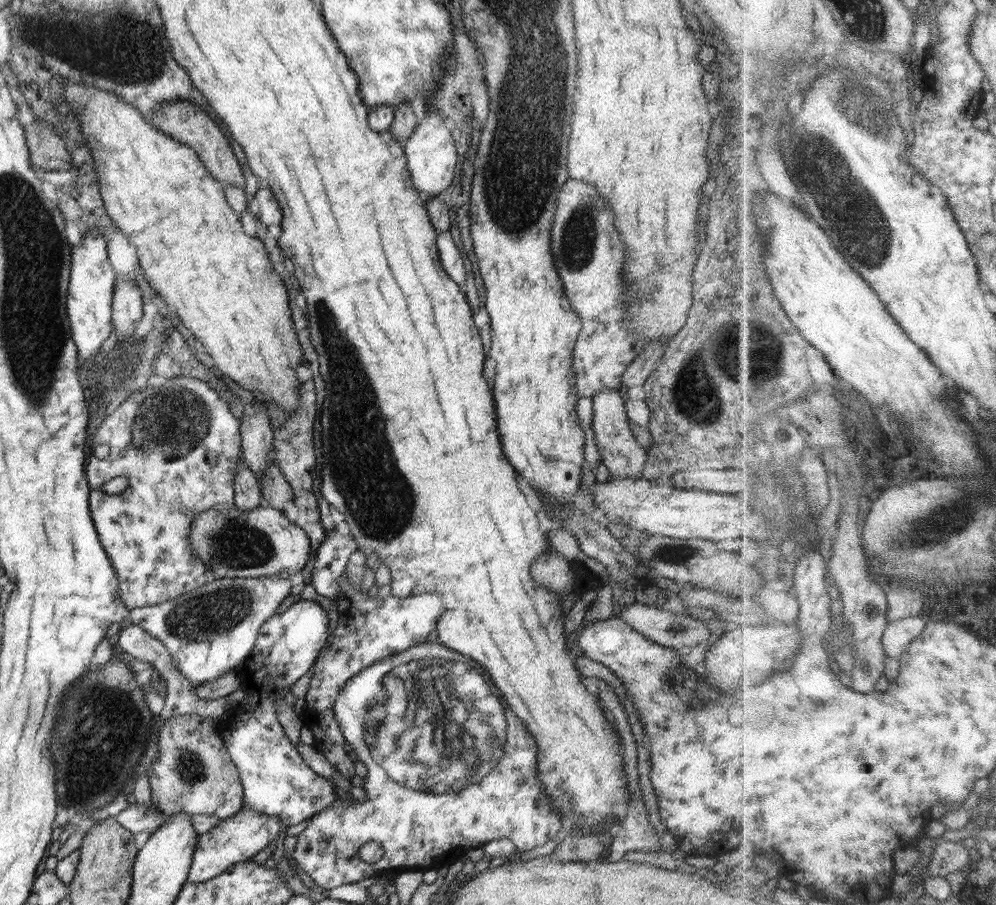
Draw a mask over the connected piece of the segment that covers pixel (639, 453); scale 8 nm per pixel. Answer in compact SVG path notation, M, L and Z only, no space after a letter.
M606 388L593 397L593 426L600 458L610 472L609 479L640 478L646 462L646 449L632 435L628 415L624 409L625 402L620 397L618 388Z

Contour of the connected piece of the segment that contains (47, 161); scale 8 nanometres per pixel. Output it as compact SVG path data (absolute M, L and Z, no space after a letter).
M36 120L25 127L25 142L33 167L46 172L68 171L74 168L73 158L60 136L44 121Z

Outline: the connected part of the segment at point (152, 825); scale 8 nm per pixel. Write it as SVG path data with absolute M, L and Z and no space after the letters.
M154 802L130 804L115 818L120 826L129 830L133 835L142 834L142 832L152 834L160 829L160 826L164 825L164 822L168 821L168 819L170 819L170 816L160 812Z

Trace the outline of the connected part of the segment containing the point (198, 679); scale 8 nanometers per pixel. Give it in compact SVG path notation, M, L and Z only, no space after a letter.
M281 577L214 579L197 590L186 592L160 605L132 609L129 618L132 624L156 637L169 651L171 663L176 666L176 670L197 686L212 682L244 663L254 649L259 629L281 608L291 592L291 587L291 580Z

